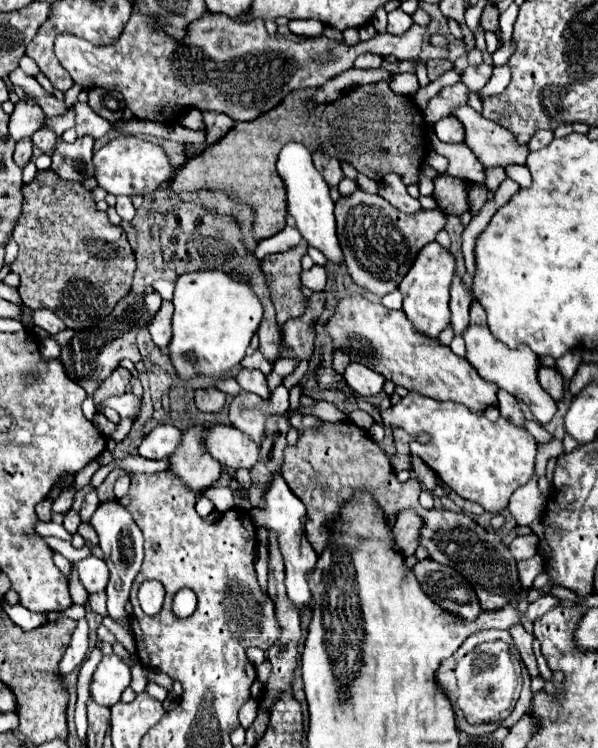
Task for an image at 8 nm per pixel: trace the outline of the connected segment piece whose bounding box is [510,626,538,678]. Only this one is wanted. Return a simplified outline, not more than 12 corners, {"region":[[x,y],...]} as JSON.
{"region":[[512,626],[510,634],[520,652],[530,678],[538,676],[532,654],[534,636],[522,626]]}

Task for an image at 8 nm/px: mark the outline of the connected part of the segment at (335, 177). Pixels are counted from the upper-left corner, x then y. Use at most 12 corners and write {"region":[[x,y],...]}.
{"region":[[316,152],[314,166],[330,188],[344,178],[340,162]]}

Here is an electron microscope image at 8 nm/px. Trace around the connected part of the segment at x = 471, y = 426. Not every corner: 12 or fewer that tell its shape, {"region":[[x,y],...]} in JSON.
{"region":[[410,392],[382,424],[456,494],[498,514],[534,474],[536,440]]}

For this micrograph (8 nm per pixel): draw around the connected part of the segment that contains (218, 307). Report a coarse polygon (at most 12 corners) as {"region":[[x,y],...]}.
{"region":[[176,280],[170,360],[222,378],[262,320],[248,280]]}

